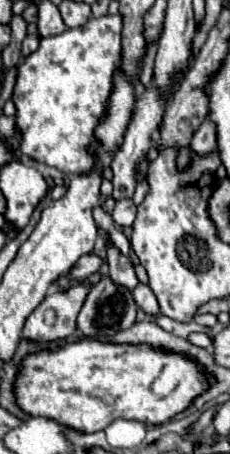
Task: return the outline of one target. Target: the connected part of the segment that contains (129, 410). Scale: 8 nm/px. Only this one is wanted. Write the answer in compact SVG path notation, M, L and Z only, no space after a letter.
M82 339L66 343L58 351L40 351L22 361L22 371L16 379L16 401L28 415L50 417L66 427L94 433L106 429L116 419L134 419L148 425L160 425L174 415L186 411L198 395L210 389L214 375L202 367L194 357L152 345L106 343L98 339Z

